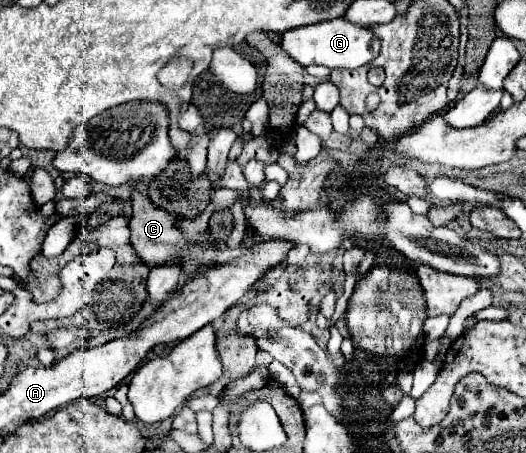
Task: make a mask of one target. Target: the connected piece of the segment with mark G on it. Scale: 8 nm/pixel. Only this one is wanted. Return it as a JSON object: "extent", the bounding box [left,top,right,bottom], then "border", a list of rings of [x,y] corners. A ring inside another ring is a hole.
{"extent":[280,19,380,69],"border":[[[344,19],[320,21],[320,23],[314,23],[314,25],[304,25],[304,27],[286,31],[282,35],[280,45],[294,61],[298,61],[304,67],[308,67],[308,65],[324,65],[324,67],[330,67],[330,69],[336,69],[336,67],[356,69],[360,65],[370,63],[380,51],[380,41],[378,41],[378,37],[372,35],[370,29],[352,25],[352,23],[344,21]]]}

